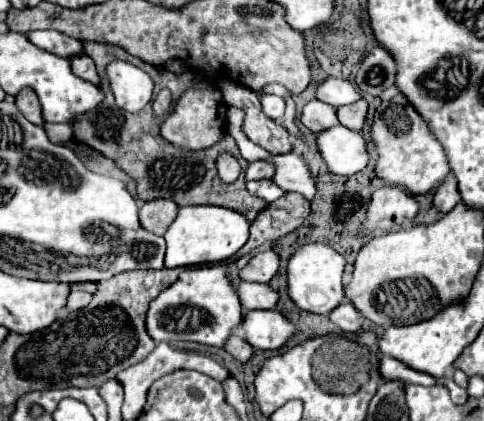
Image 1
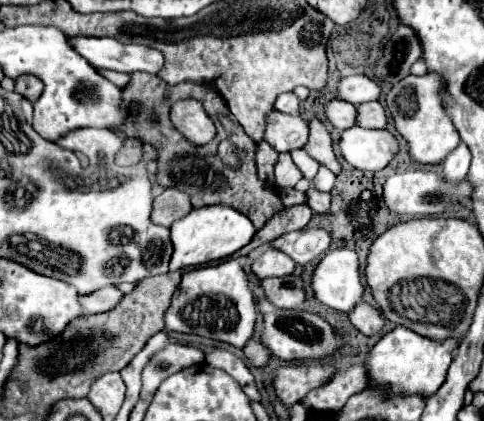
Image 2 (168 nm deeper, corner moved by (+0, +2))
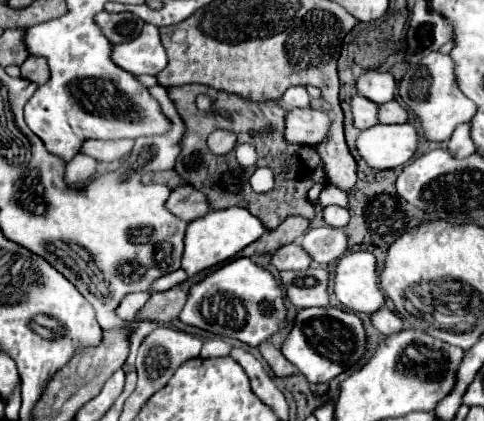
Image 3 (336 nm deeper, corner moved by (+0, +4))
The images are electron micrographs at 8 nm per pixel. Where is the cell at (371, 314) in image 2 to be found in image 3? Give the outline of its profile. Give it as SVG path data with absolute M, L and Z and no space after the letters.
M380 309L376 313L370 315L372 317L372 325L382 333L382 335L392 335L392 333L398 333L404 329L404 321L402 317L398 317L394 311L390 309Z

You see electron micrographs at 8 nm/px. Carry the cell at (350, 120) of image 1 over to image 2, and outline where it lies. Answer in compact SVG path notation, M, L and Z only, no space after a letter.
M378 101L358 105L358 123L356 125L366 127L366 129L384 129L386 125L384 107Z

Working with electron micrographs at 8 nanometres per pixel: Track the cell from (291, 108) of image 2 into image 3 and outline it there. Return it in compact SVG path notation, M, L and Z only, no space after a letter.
M290 87L290 89L282 95L282 103L284 103L286 109L310 107L310 95L308 95L306 87Z

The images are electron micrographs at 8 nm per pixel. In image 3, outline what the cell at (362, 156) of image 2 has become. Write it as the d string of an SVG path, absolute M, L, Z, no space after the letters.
M374 125L360 133L358 153L374 169L406 165L418 149L418 131L412 125Z

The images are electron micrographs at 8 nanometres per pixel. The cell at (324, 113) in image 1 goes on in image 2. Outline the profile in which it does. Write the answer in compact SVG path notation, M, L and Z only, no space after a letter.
M332 99L324 105L324 117L328 123L332 123L338 131L344 131L354 125L356 107L352 103L344 103L340 99Z

